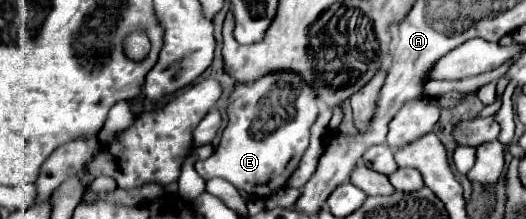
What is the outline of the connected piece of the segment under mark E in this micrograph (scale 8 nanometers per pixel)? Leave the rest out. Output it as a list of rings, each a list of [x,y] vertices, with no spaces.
[[[272,71],[250,83],[236,83],[228,97],[226,113],[228,125],[222,131],[214,155],[198,161],[196,171],[204,181],[222,177],[240,193],[266,199],[286,185],[308,147],[310,125],[318,115],[316,93],[296,71]]]

